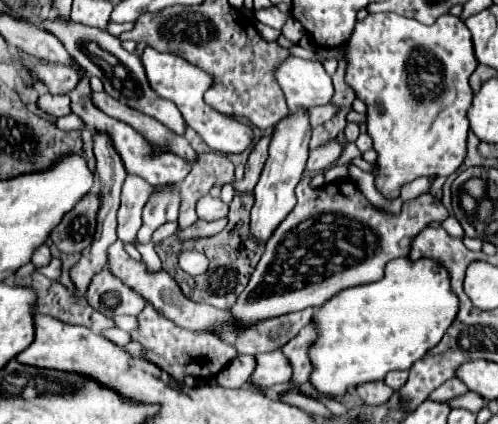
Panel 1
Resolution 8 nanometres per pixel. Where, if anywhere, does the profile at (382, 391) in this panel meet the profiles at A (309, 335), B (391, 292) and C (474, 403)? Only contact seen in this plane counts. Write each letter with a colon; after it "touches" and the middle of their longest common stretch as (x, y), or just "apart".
A: apart
B: touches (366, 382)
C: apart

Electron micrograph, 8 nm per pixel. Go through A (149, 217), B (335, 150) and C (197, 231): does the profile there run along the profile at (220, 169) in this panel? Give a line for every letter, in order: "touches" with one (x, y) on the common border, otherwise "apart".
A: touches (180, 202)
B: apart
C: touches (189, 225)

